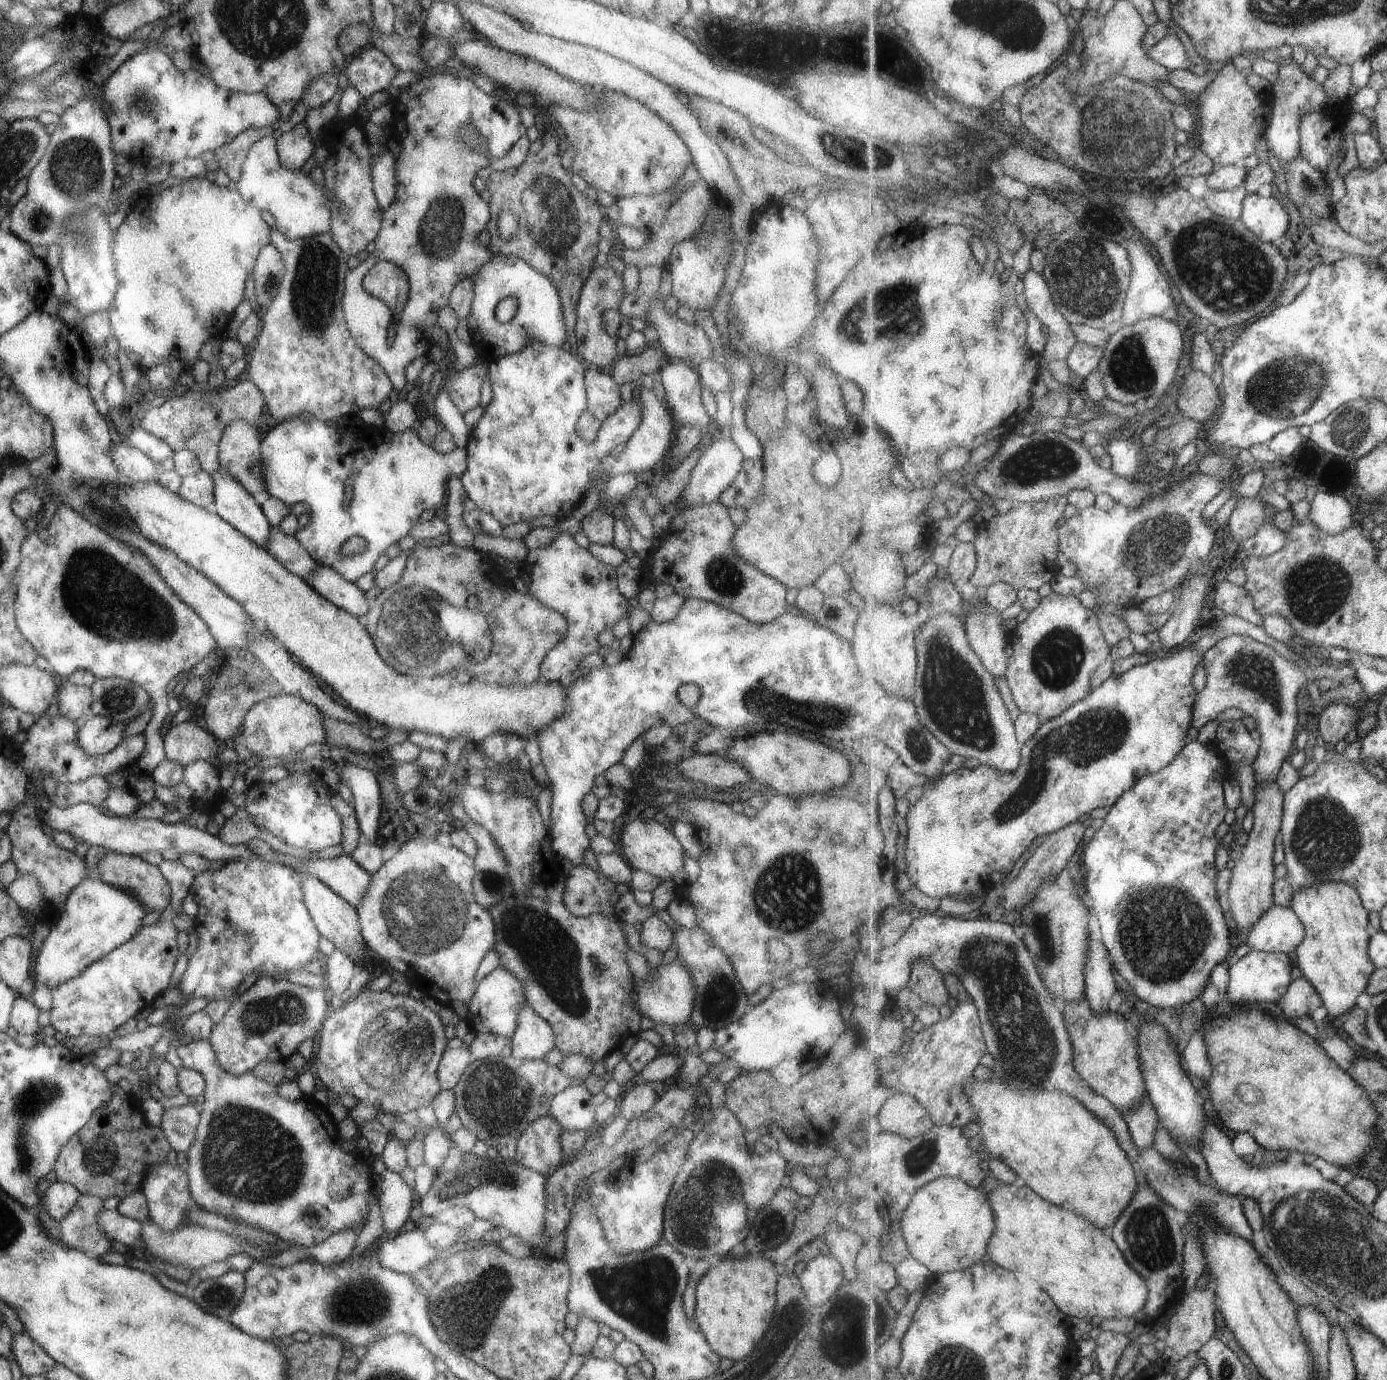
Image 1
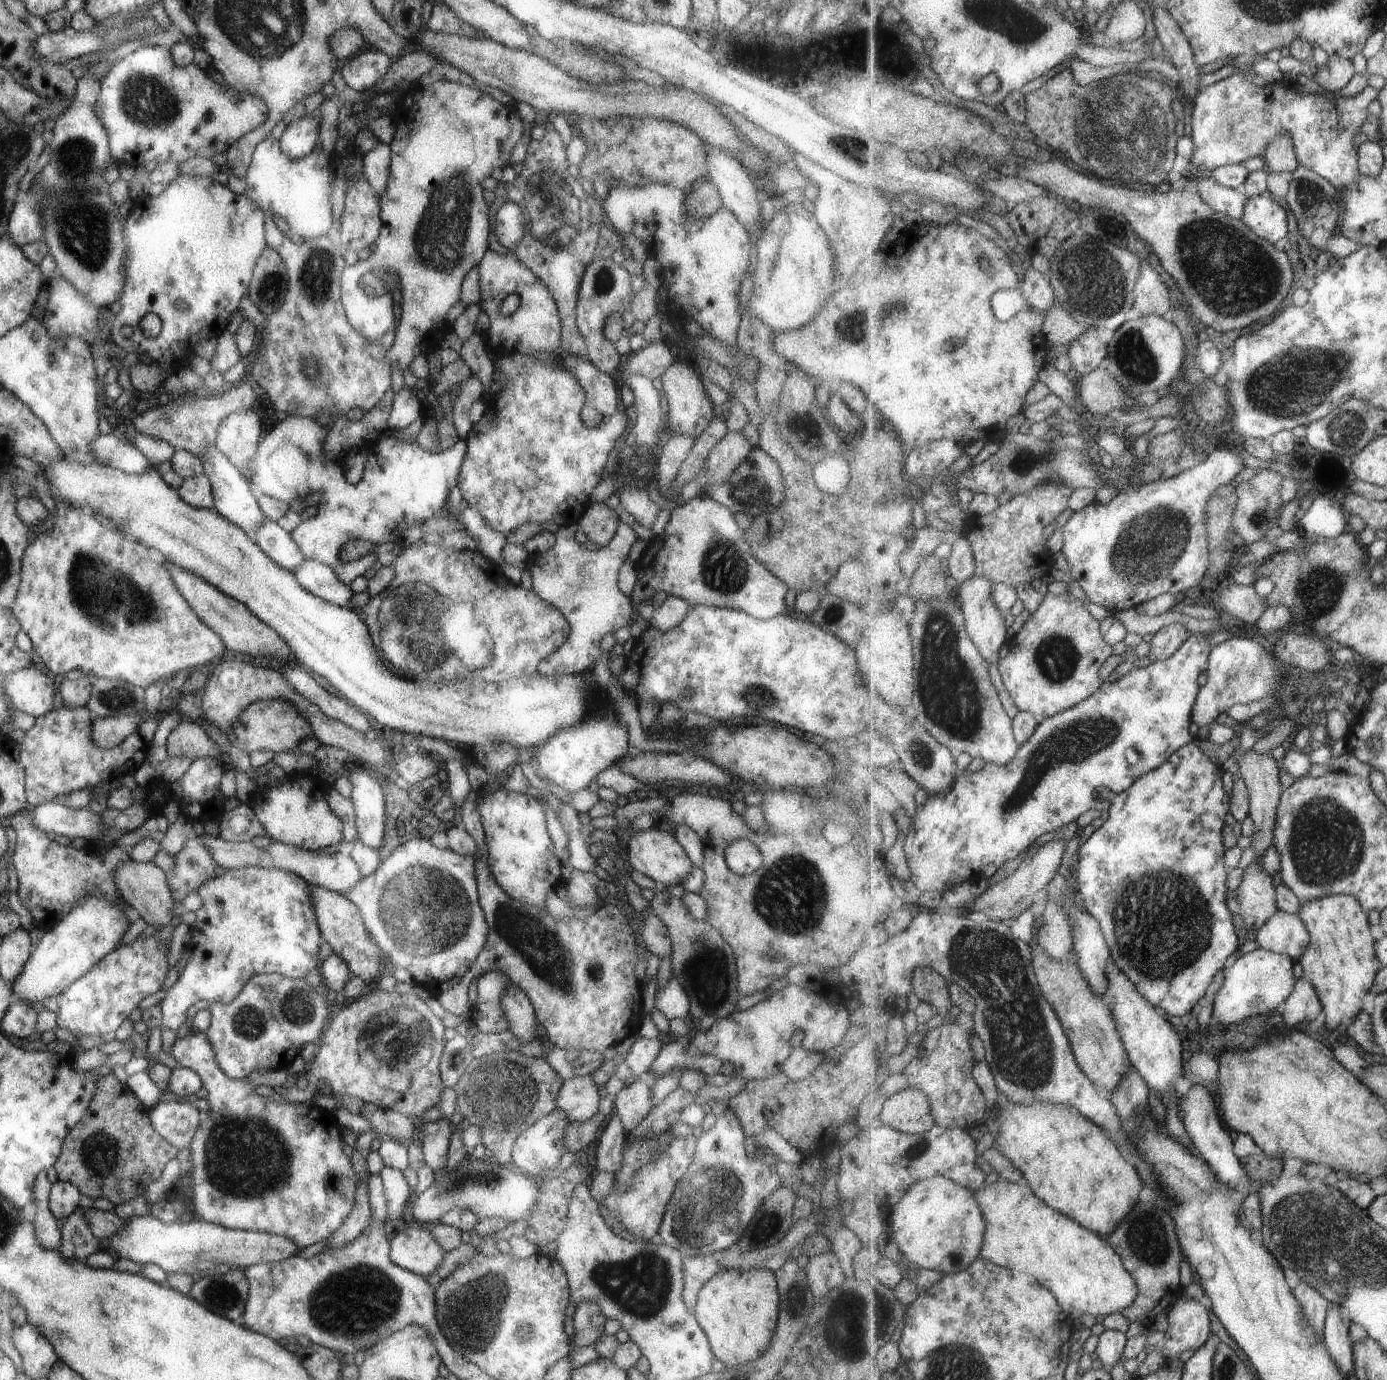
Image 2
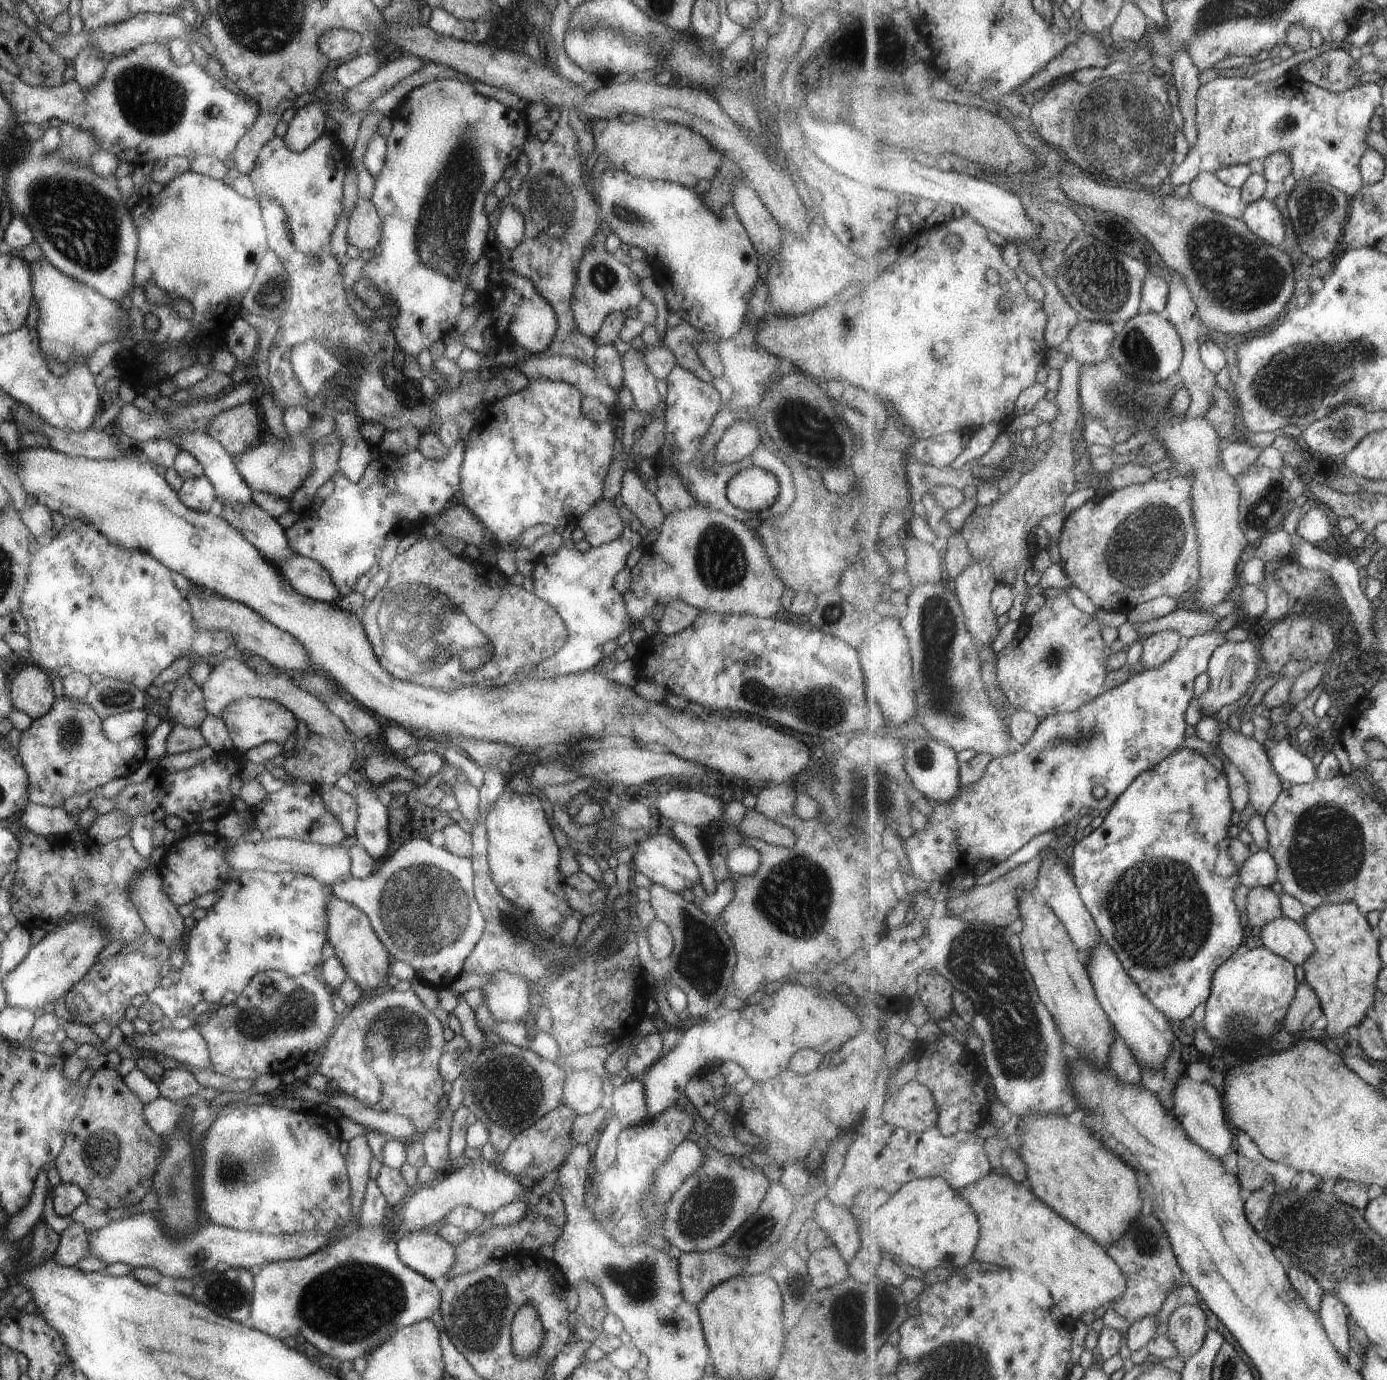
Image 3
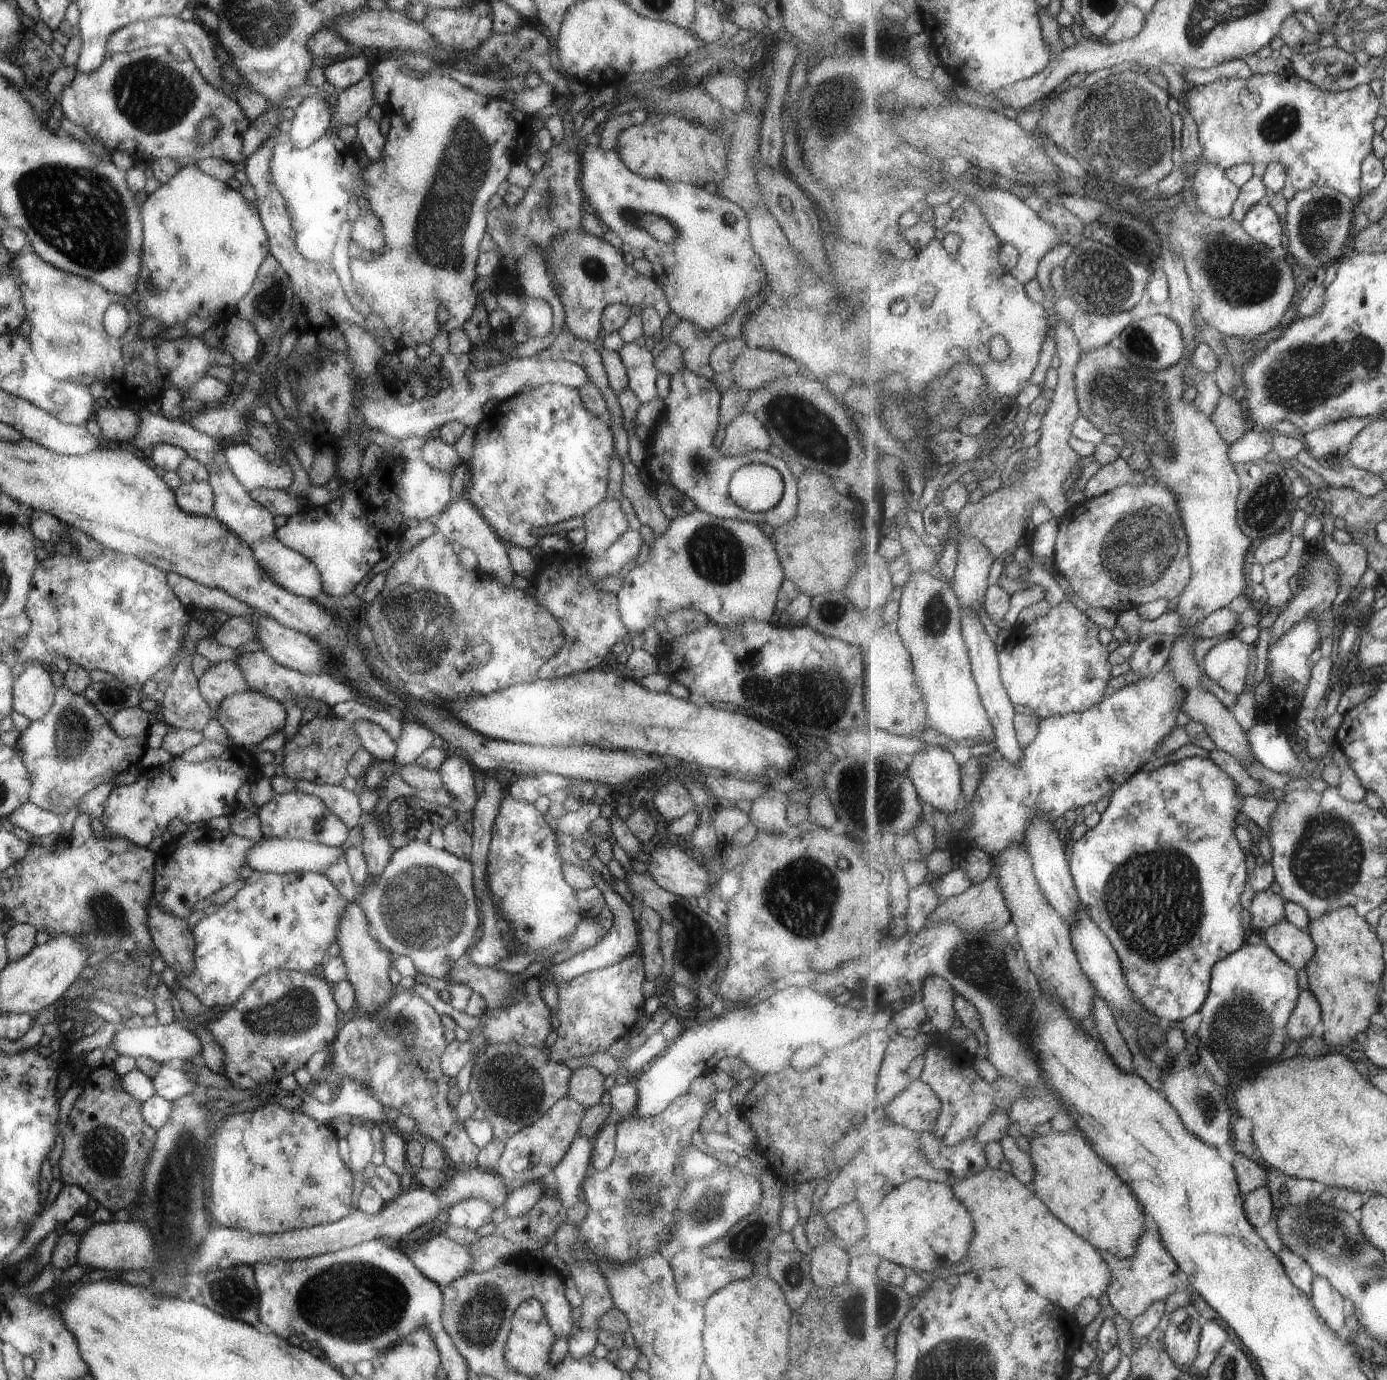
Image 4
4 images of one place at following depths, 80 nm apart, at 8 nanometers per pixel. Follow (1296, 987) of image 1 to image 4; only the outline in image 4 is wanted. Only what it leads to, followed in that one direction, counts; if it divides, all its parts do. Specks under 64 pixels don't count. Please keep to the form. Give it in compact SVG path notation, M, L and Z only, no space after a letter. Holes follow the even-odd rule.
M1309 988L1302 990L1297 1008L1295 1008L1286 1026L1289 1030L1290 1040L1296 1042L1309 1038L1313 1034L1313 1030L1321 1024L1321 1021L1322 1008L1319 1000Z

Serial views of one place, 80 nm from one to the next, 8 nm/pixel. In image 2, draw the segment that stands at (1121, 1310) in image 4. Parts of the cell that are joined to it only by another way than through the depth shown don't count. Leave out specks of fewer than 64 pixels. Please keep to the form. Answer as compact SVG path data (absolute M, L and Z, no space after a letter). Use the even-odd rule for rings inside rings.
M1160 1201L1139 1202L1119 1228L1107 1237L1127 1270L1138 1282L1138 1297L1121 1312L1133 1329L1154 1328L1157 1316L1163 1311L1169 1311L1173 1305L1181 1304L1180 1299L1185 1296L1185 1288L1181 1286L1181 1262L1184 1261L1184 1254L1177 1238L1174 1220L1168 1210L1161 1208Z

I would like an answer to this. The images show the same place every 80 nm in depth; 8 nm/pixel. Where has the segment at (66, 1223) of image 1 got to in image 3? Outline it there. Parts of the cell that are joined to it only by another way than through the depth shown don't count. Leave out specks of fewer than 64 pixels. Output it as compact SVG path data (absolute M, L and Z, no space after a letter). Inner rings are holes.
M72 1221L58 1235L58 1245L52 1256L55 1263L73 1266L88 1256L88 1231L79 1221Z

